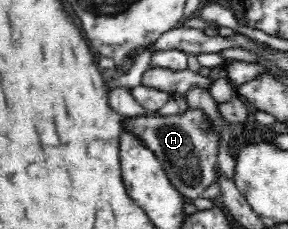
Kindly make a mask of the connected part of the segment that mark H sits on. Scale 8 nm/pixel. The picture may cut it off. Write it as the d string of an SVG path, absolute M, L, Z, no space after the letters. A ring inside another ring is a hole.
M187 108L177 115L158 115L123 117L122 127L125 131L136 135L162 163L167 177L179 194L188 201L202 197L203 191L215 182L219 173L219 145L221 135L213 121L203 112L203 109Z

